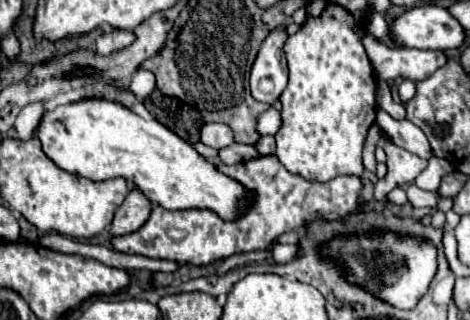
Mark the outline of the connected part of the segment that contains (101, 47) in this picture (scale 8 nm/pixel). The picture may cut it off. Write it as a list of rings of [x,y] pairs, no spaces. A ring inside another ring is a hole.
[[[108,29],[104,31],[98,41],[96,41],[96,51],[100,55],[108,55],[112,51],[118,51],[118,49],[124,49],[126,45],[134,43],[136,35],[132,31],[122,31],[122,29]]]

